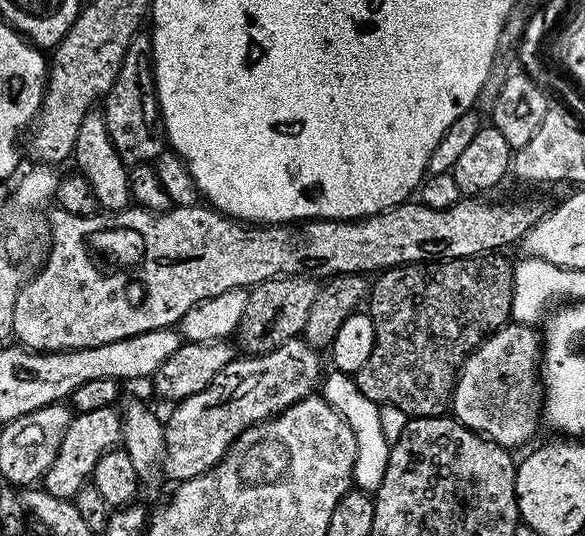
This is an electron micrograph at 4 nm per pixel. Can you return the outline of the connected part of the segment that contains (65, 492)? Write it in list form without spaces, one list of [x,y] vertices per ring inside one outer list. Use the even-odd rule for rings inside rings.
[[[113,407],[88,410],[77,413],[71,419],[64,434],[64,442],[60,442],[56,462],[52,462],[44,477],[44,487],[48,494],[56,494],[56,498],[73,500],[80,489],[87,487],[88,481],[93,477],[96,462],[100,462],[105,452],[110,452],[122,444],[122,416],[114,411]]]

